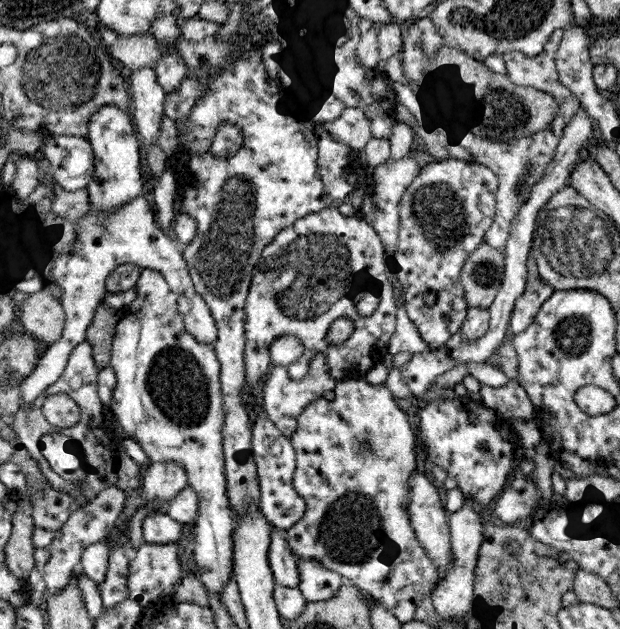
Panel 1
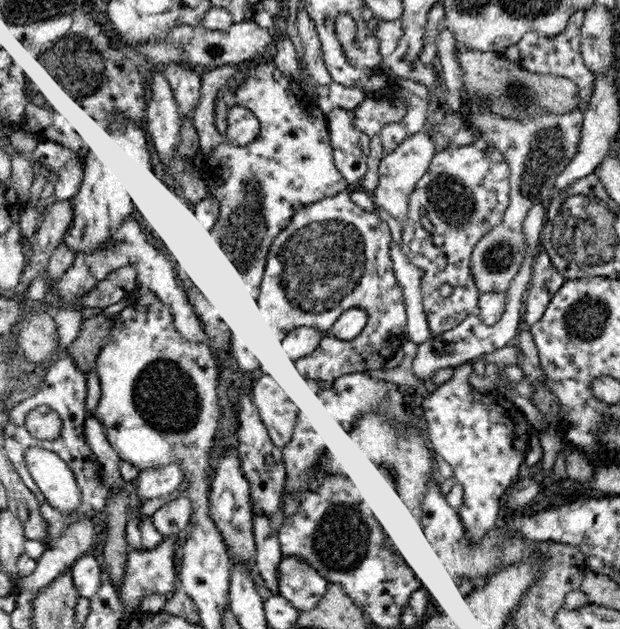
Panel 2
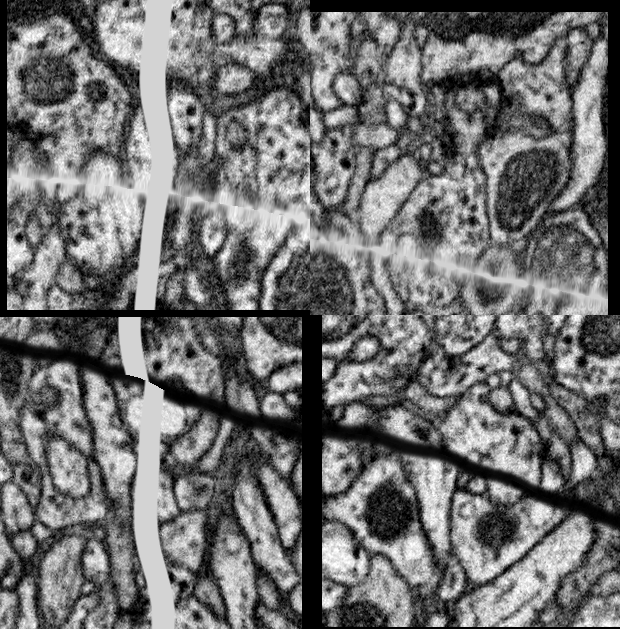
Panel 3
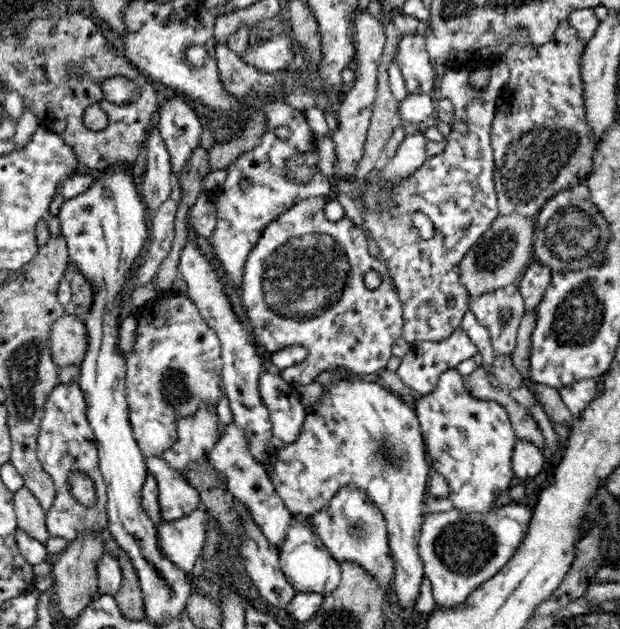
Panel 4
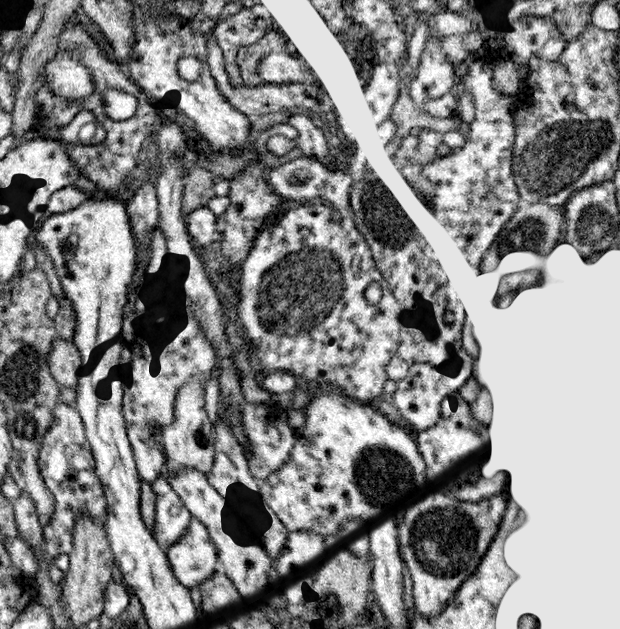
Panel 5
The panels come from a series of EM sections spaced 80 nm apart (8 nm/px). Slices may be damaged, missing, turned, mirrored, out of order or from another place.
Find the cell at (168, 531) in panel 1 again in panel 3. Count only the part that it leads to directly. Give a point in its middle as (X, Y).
(166, 507)

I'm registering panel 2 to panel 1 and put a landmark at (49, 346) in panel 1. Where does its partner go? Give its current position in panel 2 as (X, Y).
(34, 358)

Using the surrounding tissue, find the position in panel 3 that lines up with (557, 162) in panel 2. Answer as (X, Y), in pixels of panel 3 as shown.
(536, 195)

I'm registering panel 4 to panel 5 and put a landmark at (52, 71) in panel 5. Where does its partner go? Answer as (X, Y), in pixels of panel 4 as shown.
(58, 64)

